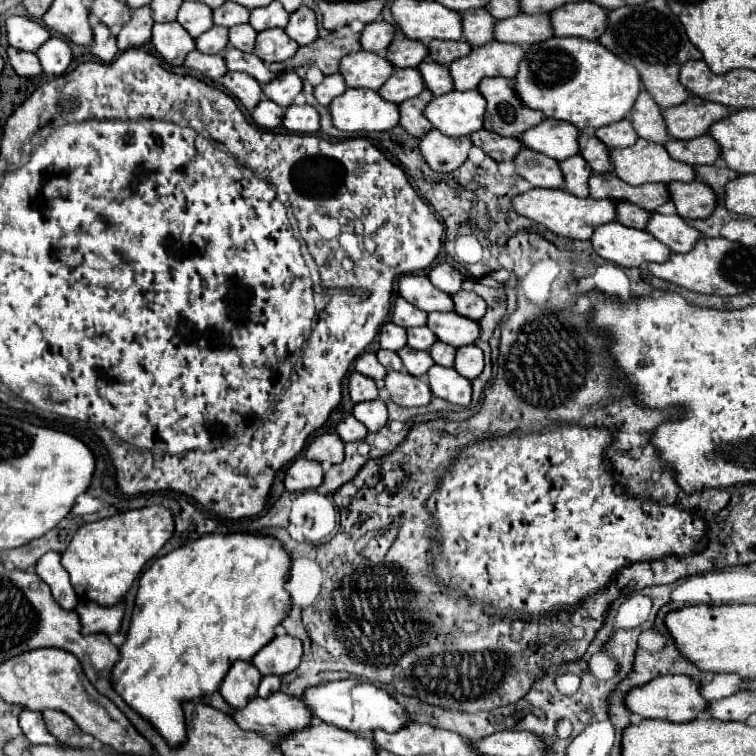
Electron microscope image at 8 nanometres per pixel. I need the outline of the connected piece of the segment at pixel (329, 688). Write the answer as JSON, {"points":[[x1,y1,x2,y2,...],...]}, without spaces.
{"points":[[345,679,345,681,333,681,327,685,309,687,303,699,315,719,353,733,373,733,377,729,397,731,411,721,409,713,405,713,405,709,387,691,357,679]]}

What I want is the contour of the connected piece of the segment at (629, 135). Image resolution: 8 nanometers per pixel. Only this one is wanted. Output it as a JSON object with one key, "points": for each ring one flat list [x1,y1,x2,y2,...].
{"points":[[623,119,623,121,617,121,613,125,605,125,605,127,599,127,595,131,595,137,599,141,603,141,609,149,611,147,629,147,629,145,635,145,635,141,639,139,637,133,633,131,633,125,631,121]]}

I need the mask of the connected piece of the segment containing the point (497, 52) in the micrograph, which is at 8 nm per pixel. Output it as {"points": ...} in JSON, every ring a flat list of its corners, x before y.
{"points":[[489,41,473,49,467,57,457,59,449,65,455,91,477,89,479,81,485,77,507,77,517,75,517,65,523,57,523,47,511,43]]}

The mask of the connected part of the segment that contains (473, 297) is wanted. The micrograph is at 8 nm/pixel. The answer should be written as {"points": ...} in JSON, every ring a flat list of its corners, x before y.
{"points":[[457,291,451,295,453,303,455,303,455,311,471,321,479,321,485,311,487,311,487,303,473,291]]}

